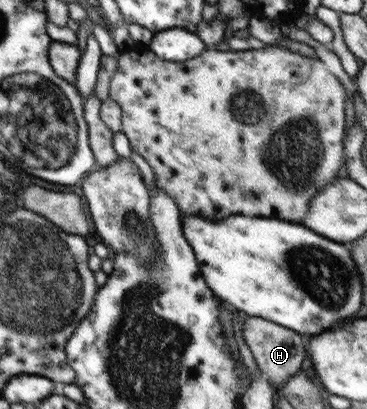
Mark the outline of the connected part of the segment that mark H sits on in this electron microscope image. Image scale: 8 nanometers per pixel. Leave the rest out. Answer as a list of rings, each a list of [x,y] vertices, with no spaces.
[[[247,316],[243,324],[243,338],[245,338],[245,343],[253,353],[262,375],[274,386],[277,392],[303,366],[303,361],[306,358],[306,347],[303,346],[301,333],[291,331],[260,317]]]

